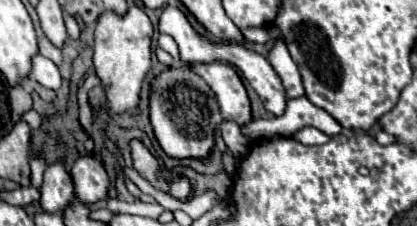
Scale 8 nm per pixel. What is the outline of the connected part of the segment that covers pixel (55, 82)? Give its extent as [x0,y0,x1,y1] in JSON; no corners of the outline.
[30,54,60,90]

